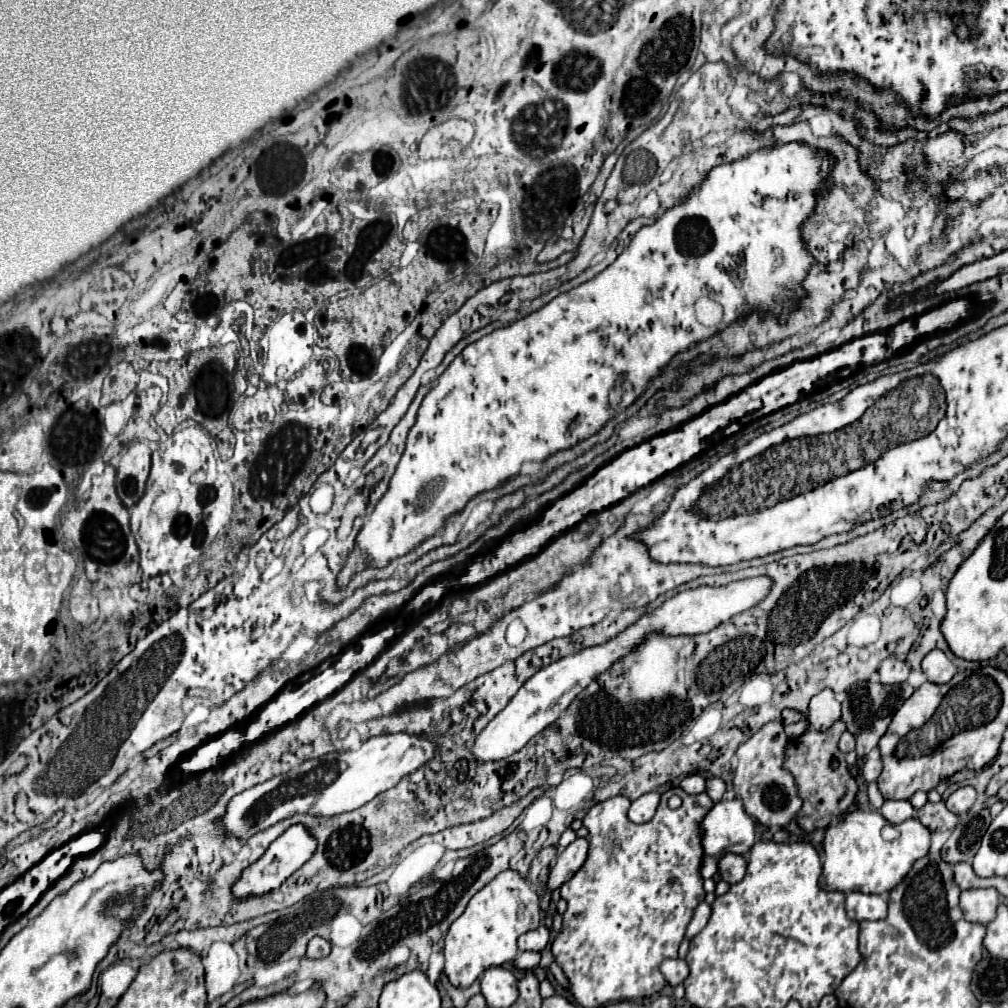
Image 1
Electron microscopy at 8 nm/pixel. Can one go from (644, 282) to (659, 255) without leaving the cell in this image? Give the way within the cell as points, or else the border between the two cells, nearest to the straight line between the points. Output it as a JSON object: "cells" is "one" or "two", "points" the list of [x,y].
{"cells":"one","points":[[654,270]]}

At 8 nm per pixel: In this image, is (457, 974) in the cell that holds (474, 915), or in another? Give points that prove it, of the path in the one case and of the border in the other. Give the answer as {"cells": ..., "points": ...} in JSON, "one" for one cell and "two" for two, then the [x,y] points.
{"cells":"one","points":[[473,942]]}

